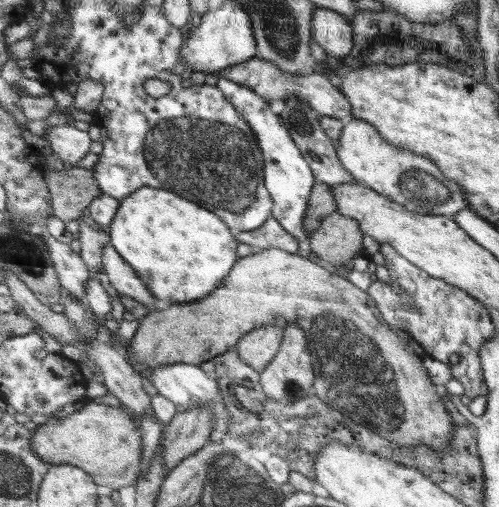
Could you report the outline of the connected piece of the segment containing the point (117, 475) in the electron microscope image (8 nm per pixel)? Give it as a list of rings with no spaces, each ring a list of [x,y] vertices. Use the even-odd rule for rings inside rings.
[[[89,403],[83,409],[66,417],[57,420],[51,418],[43,425],[35,429],[32,444],[35,455],[50,466],[53,465],[73,465],[83,469],[99,485],[107,485],[115,491],[122,487],[134,485],[139,476],[139,462],[143,451],[142,431],[139,428],[138,420],[131,419],[127,412],[121,408],[110,407],[101,403]]]

